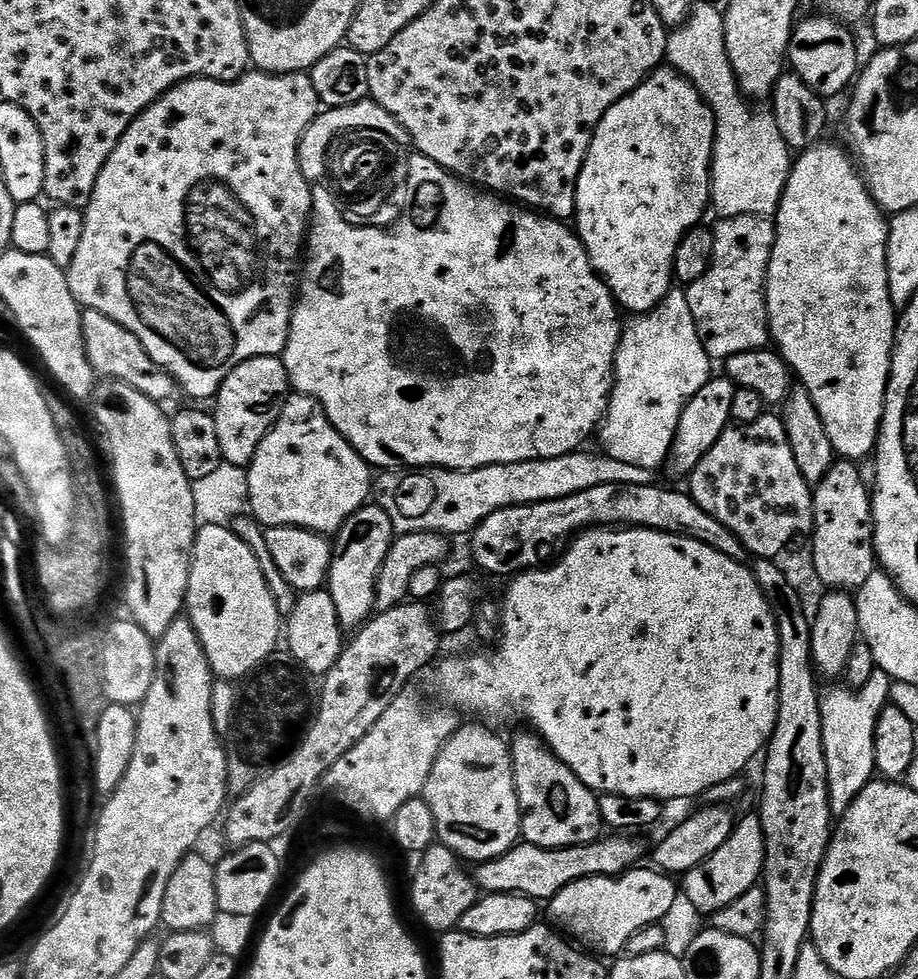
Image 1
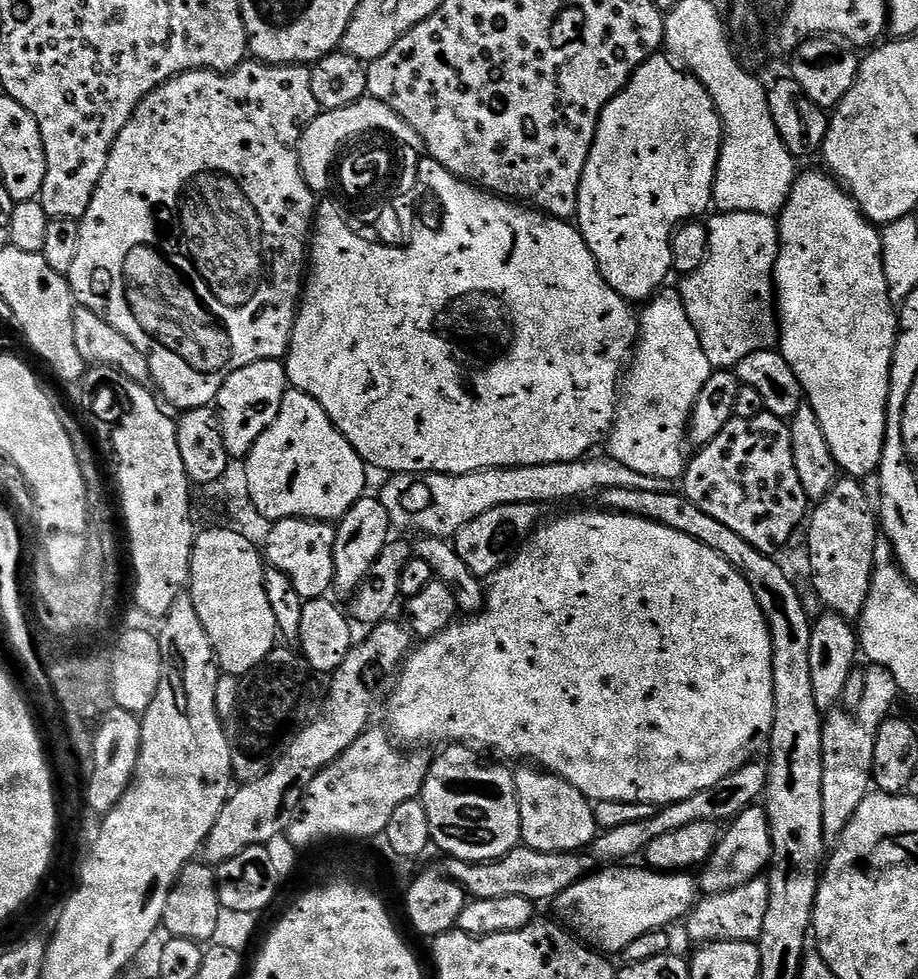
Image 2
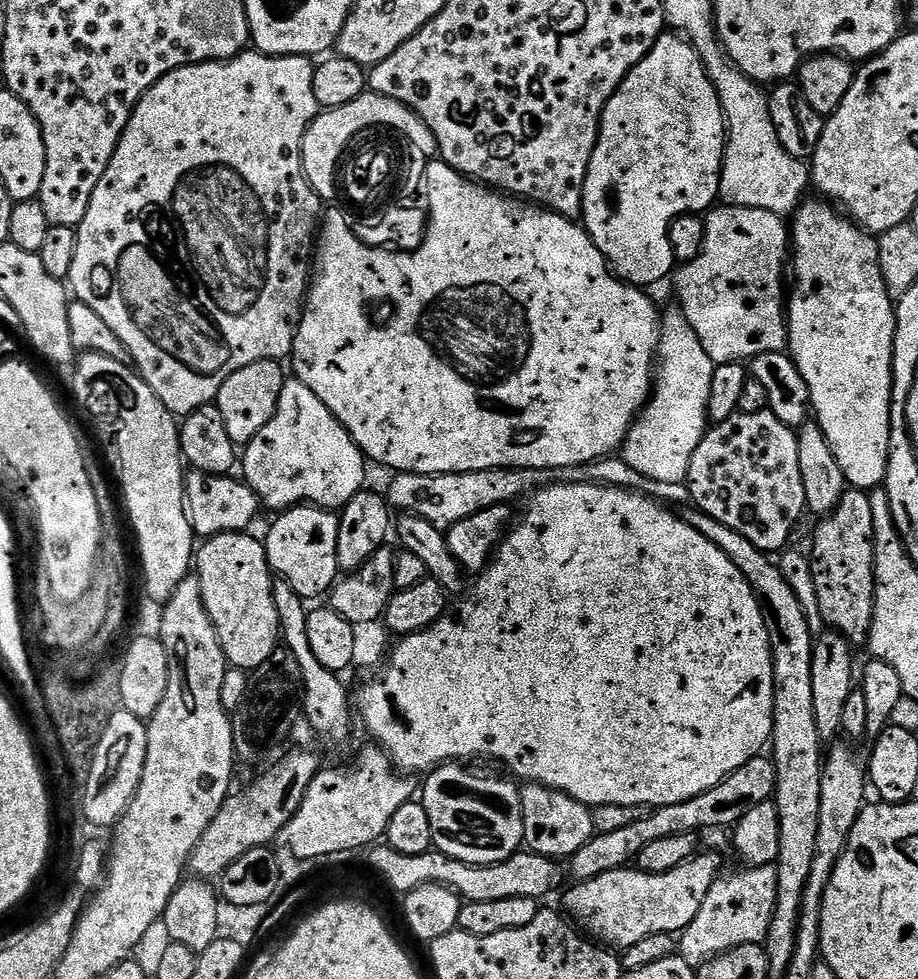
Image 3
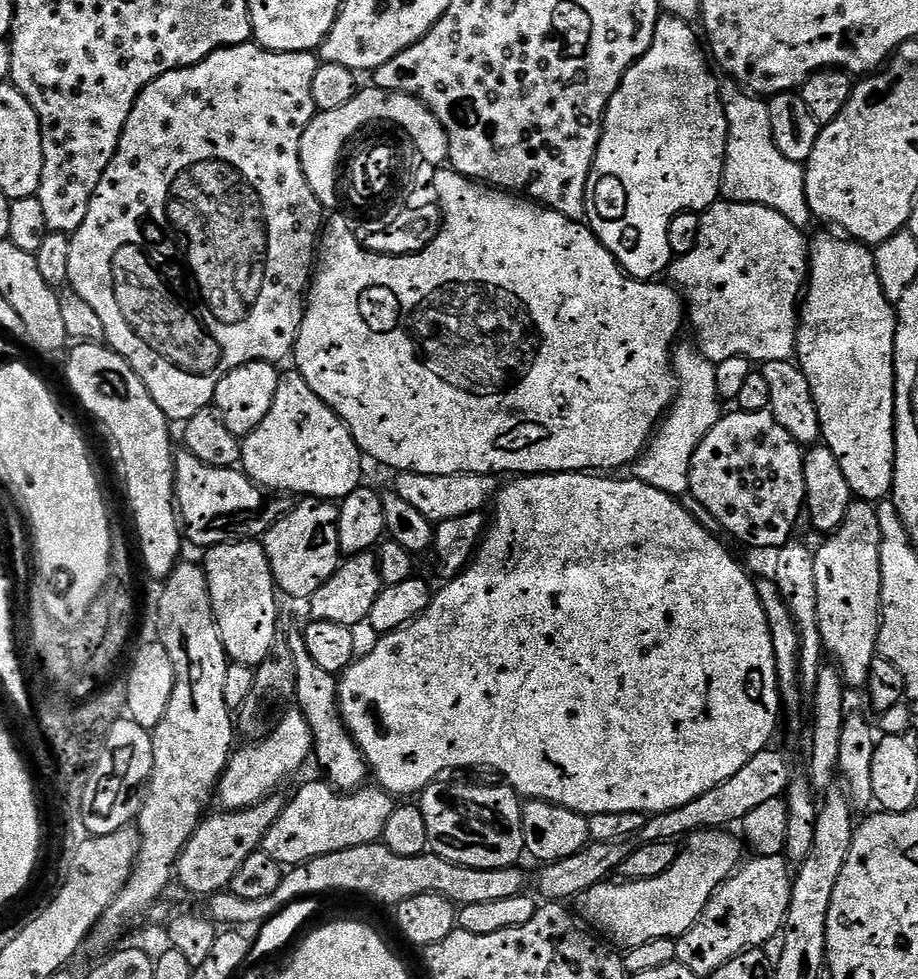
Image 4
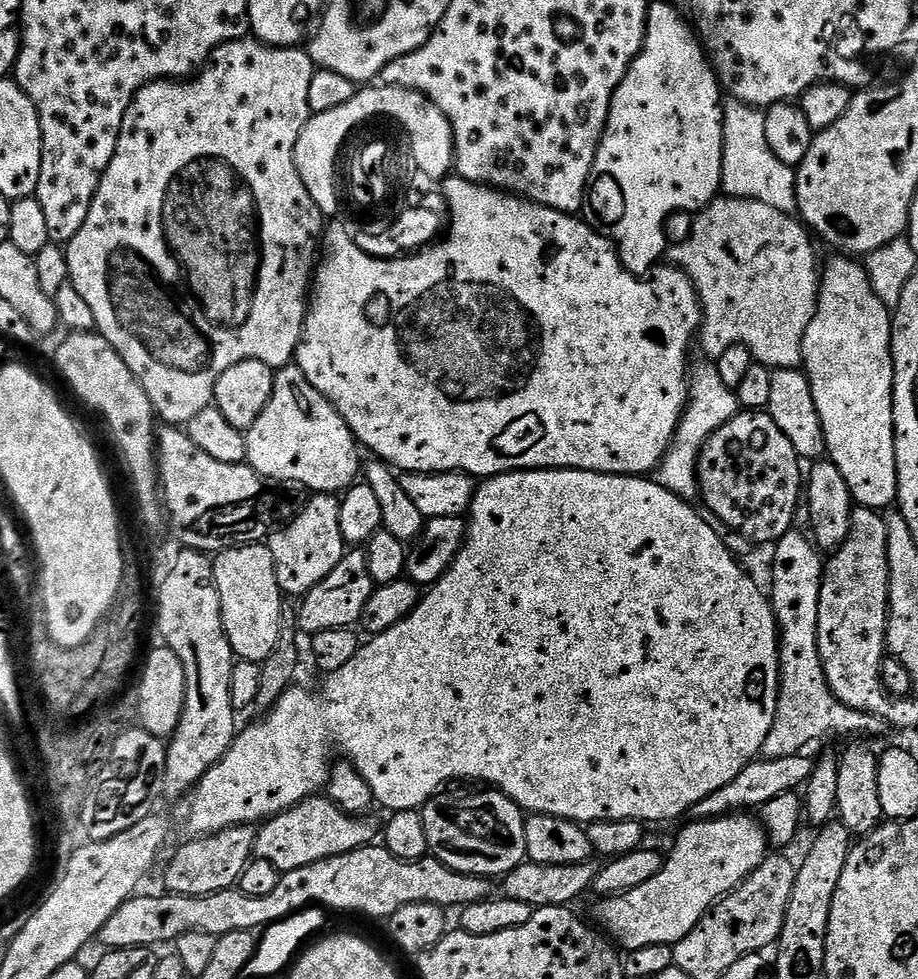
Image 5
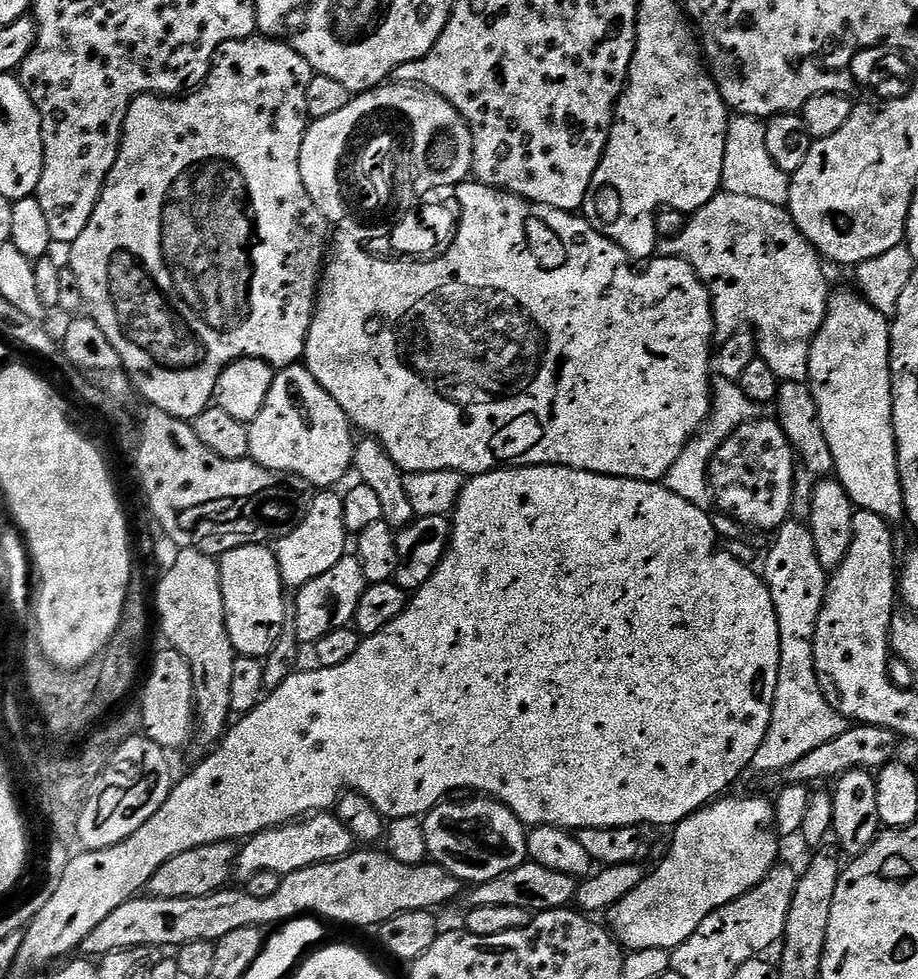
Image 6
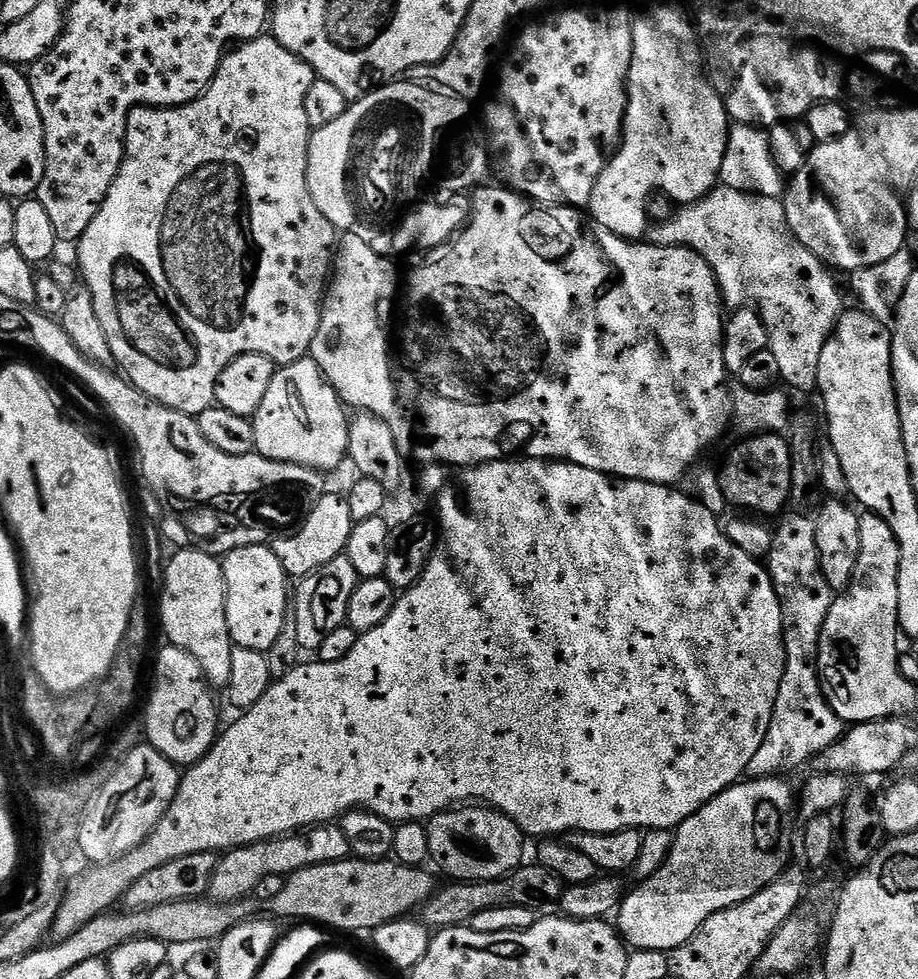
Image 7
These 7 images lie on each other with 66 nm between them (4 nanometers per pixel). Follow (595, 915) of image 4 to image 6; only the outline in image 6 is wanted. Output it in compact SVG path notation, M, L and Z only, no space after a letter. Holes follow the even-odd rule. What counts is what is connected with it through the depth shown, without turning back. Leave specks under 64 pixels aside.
M731 796L717 799L675 825L673 832L676 833L672 836L672 845L664 861L653 872L651 869L642 883L626 894L626 898L608 909L606 920L609 920L610 931L625 949L676 948L686 942L686 938L690 938L698 926L702 926L702 918L734 902L734 898L742 898L742 894L754 890L754 886L761 884L770 870L777 867L781 841L778 839L775 803L760 796Z

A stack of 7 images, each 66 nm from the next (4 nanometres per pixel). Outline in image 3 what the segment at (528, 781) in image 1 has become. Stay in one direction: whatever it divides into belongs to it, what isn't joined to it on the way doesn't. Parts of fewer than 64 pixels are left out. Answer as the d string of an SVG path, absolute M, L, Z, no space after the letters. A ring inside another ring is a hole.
M528 782L520 788L520 801L524 819L523 847L529 852L536 852L539 856L571 858L594 834L592 808L565 792Z

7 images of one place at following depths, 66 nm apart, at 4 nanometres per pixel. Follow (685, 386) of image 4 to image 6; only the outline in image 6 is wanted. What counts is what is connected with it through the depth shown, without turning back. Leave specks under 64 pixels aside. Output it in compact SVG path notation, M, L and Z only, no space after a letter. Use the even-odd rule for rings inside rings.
M717 375L712 382L712 406L708 414L708 421L703 429L693 436L690 443L682 450L678 462L668 472L666 487L678 498L686 498L694 506L698 506L703 512L711 513L716 504L712 485L709 483L709 468L715 452L739 427L748 421L757 419L758 408L746 394L742 394L739 383L727 380Z

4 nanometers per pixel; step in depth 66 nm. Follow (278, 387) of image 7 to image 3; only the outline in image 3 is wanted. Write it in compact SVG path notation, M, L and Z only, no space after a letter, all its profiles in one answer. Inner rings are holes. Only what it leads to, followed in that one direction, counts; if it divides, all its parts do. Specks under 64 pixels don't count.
M285 379L282 394L278 398L278 406L274 410L274 418L258 430L258 434L242 452L243 479L260 497L265 509L287 510L297 506L315 506L329 510L343 509L365 487L364 464L366 457L360 447L352 441L352 435L334 418L334 414L298 379Z

